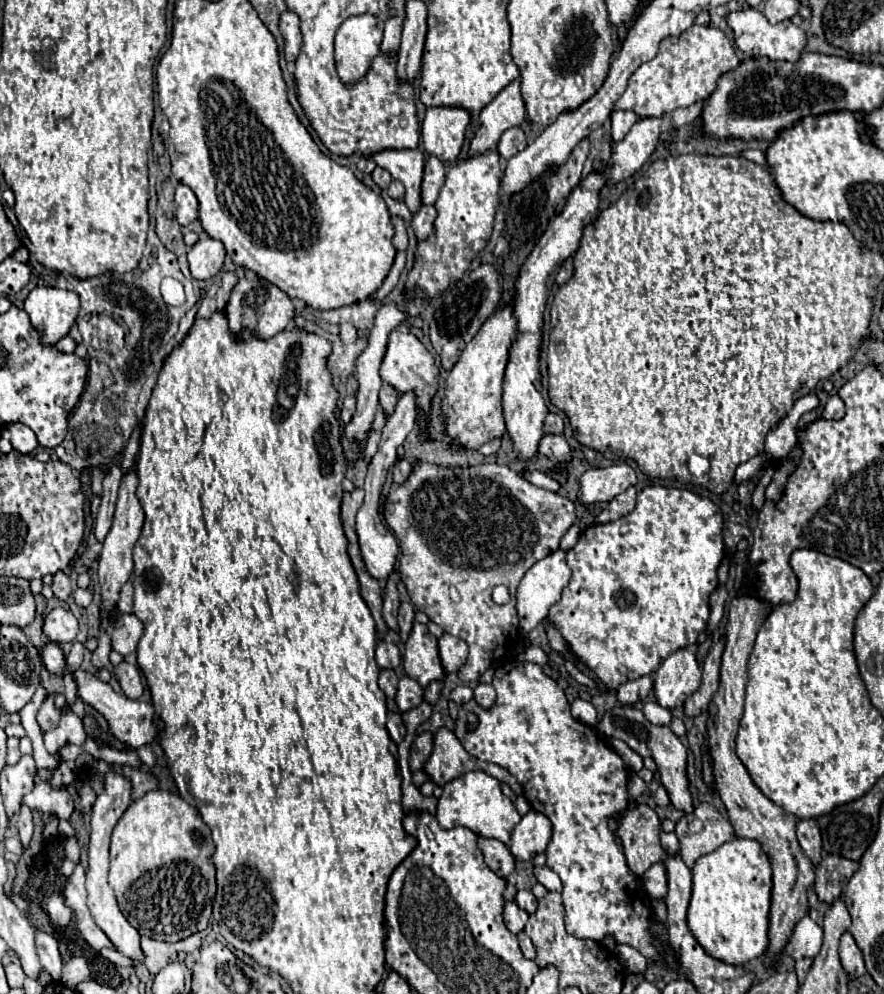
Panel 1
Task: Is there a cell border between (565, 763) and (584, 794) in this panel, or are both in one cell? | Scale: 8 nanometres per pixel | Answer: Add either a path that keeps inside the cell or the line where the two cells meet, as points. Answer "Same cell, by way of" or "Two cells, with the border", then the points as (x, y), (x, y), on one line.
Same cell, by way of (568, 790)

